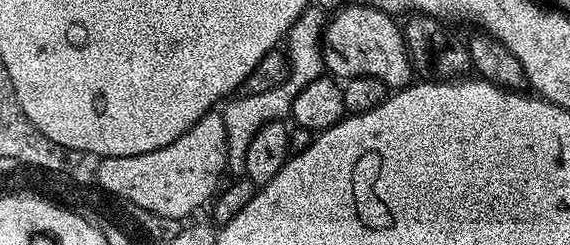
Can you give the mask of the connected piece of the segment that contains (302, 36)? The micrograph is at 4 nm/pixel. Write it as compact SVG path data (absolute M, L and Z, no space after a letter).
M307 16L298 18L287 32L285 53L291 64L291 71L285 84L277 84L277 88L273 88L269 92L244 93L243 98L232 97L222 107L221 113L225 120L225 136L227 137L227 170L230 173L235 173L235 176L243 174L245 152L249 148L251 137L265 124L286 119L290 115L291 105L297 92L301 92L301 88L305 88L305 84L317 80L324 73L325 67L321 49L324 23L322 21L310 22L309 18Z

